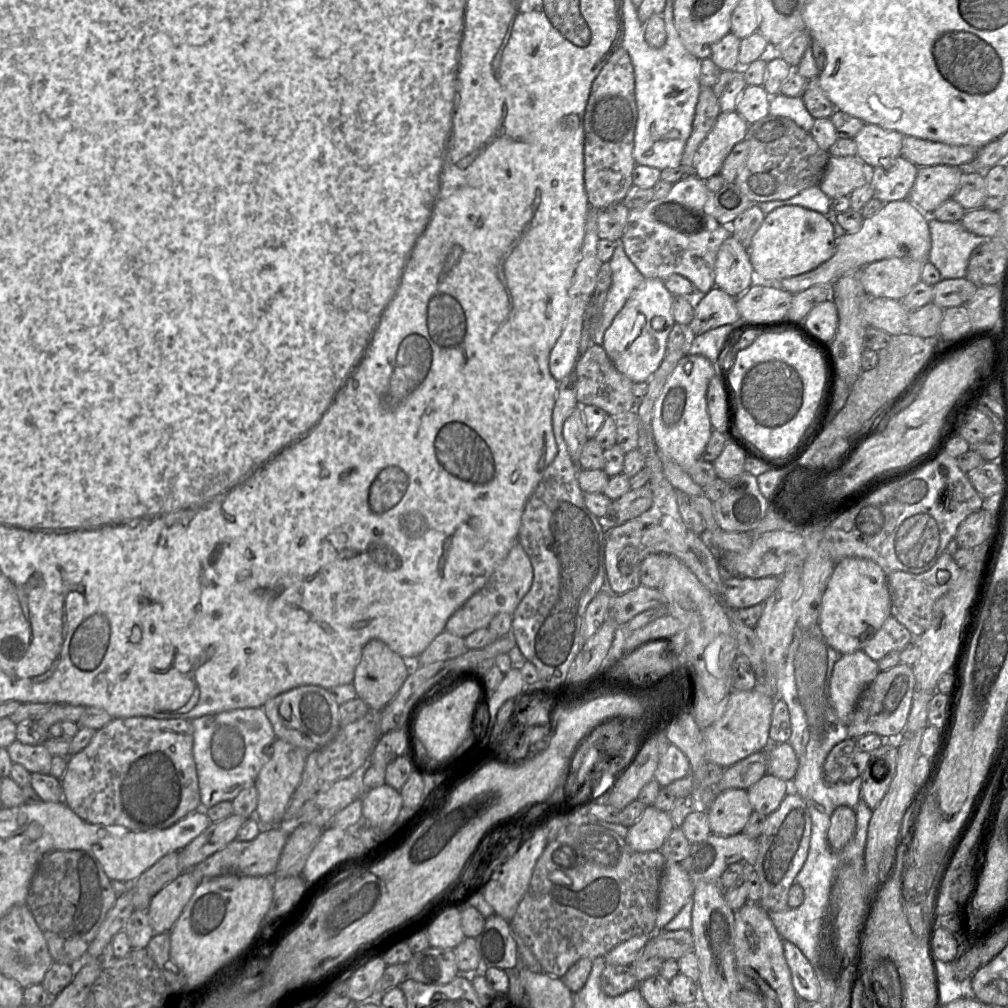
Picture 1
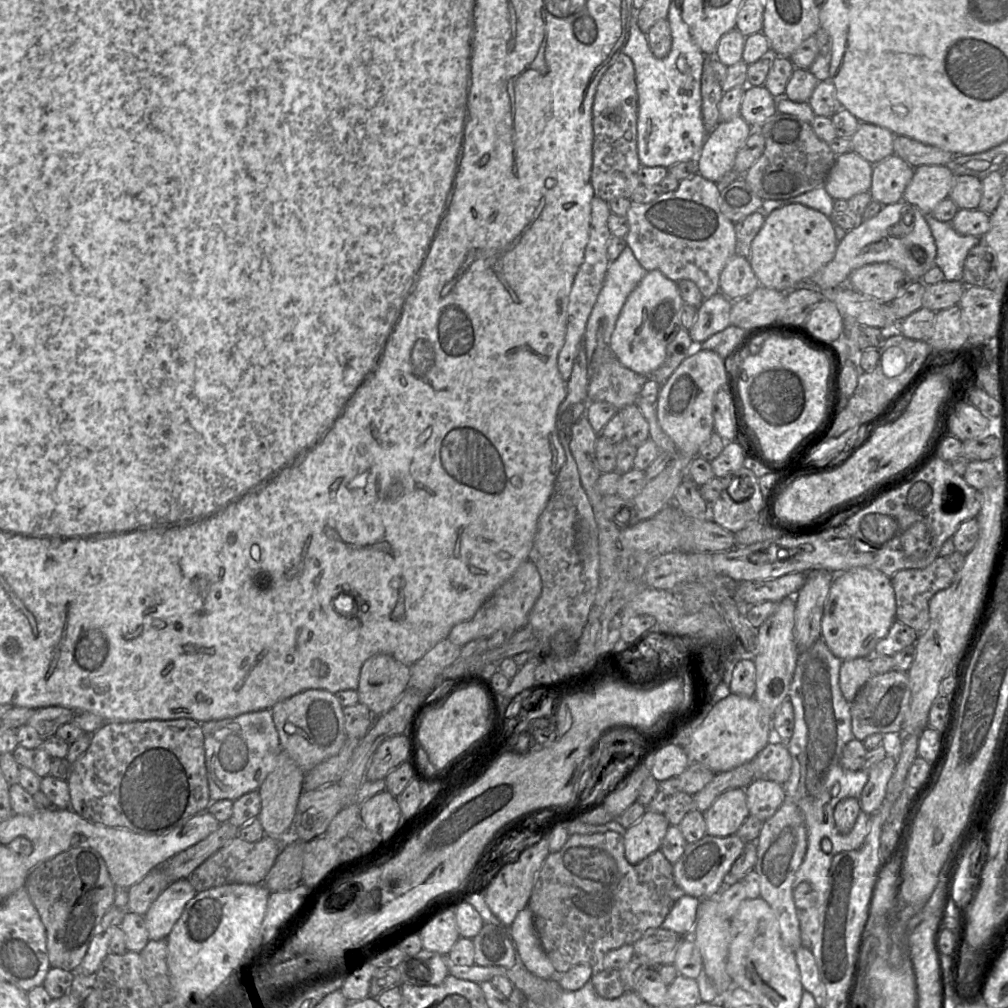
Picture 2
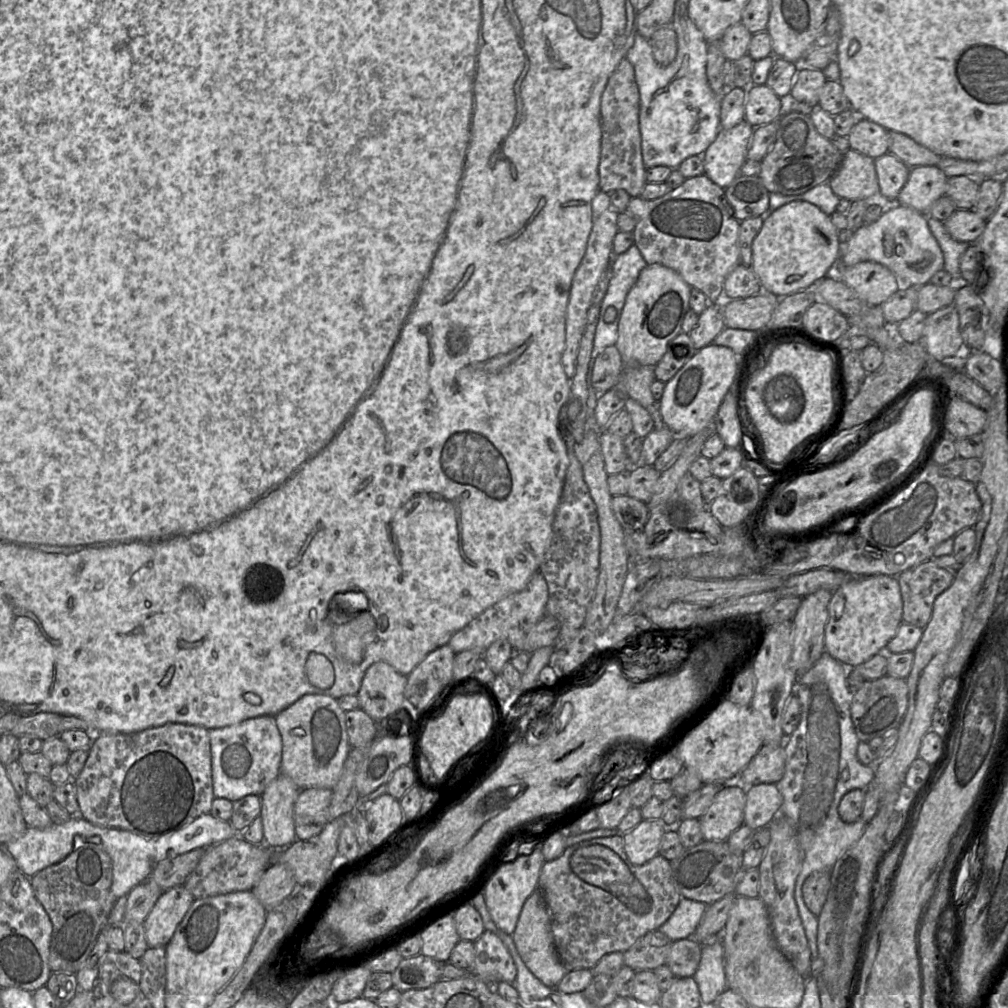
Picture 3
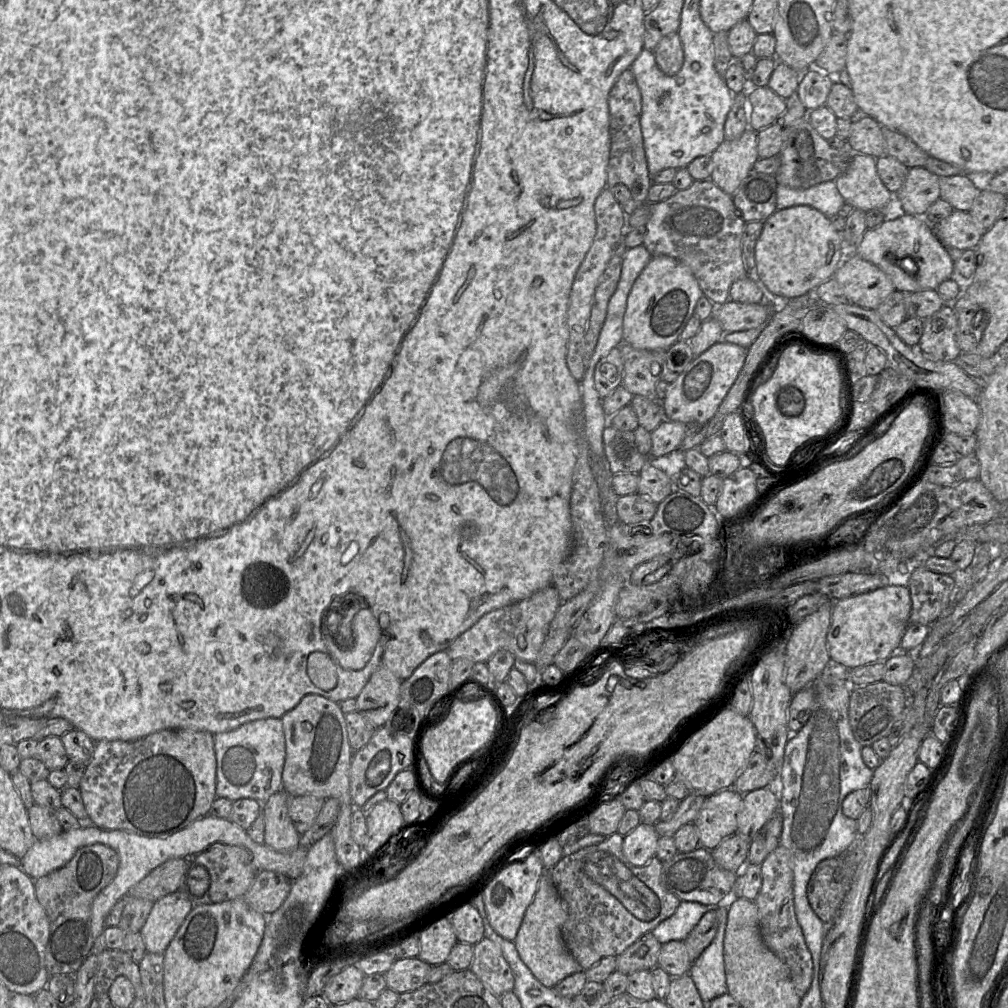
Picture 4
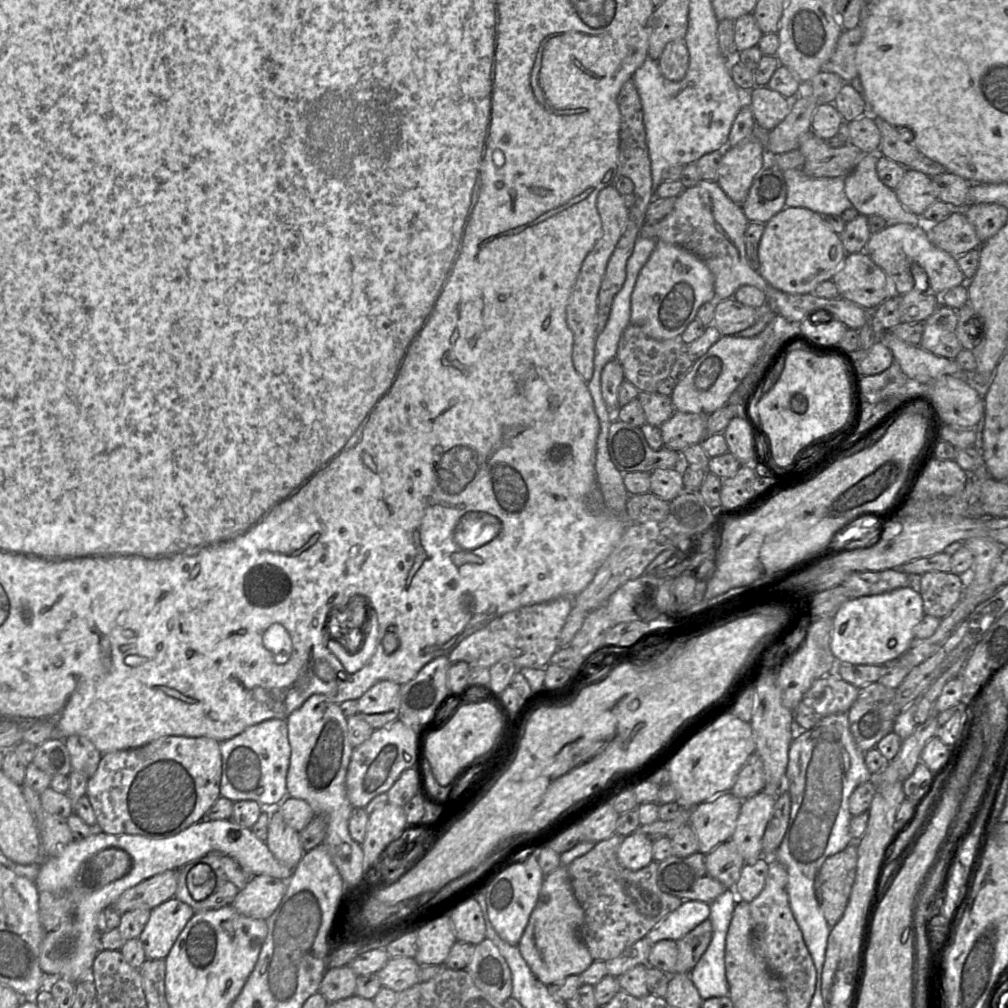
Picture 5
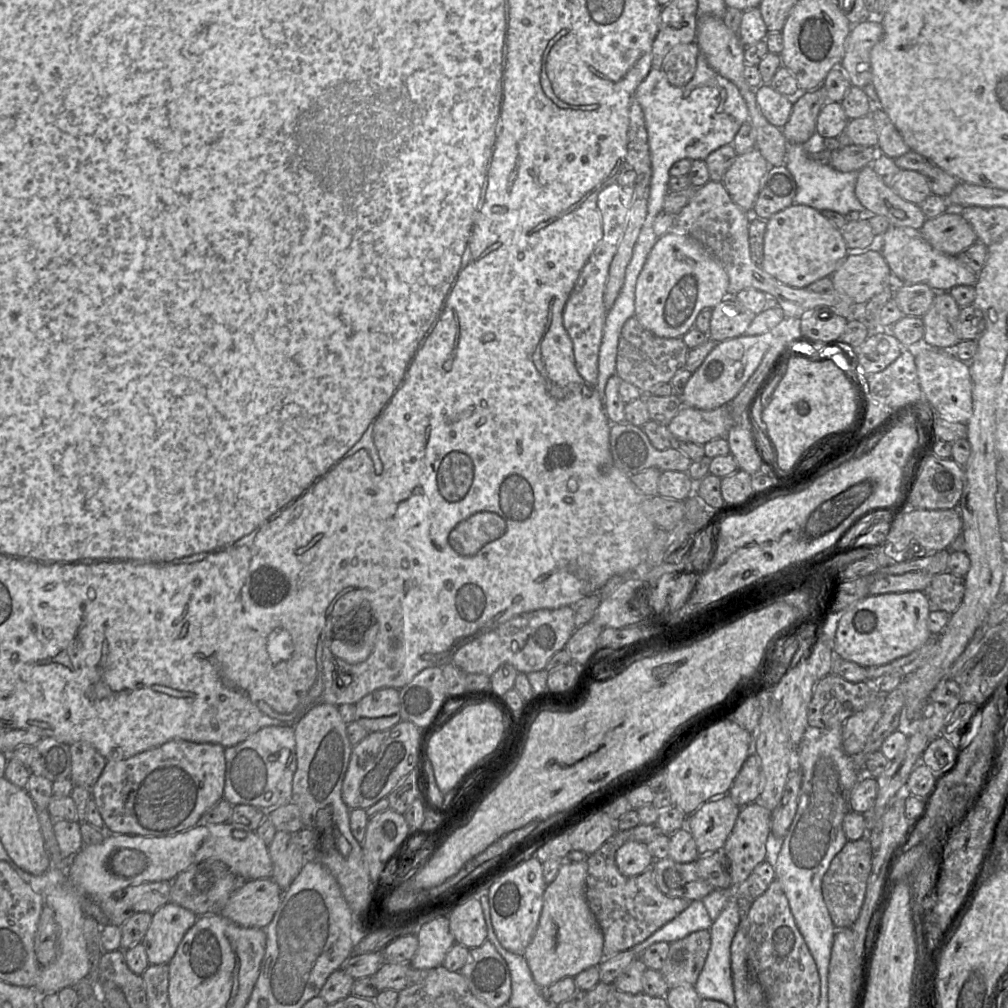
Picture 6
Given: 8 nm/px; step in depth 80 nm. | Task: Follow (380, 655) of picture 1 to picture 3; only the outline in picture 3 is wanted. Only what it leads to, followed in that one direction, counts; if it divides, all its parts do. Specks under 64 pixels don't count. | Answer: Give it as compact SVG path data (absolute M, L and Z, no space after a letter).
M384 661L372 664L365 672L357 693L359 706L375 722L405 706L407 676Z

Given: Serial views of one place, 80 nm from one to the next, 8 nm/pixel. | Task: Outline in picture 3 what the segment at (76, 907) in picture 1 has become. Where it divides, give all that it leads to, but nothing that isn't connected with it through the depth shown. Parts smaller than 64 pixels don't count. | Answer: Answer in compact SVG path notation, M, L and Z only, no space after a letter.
M83 841L78 843L78 847L74 849L65 859L62 861L48 866L30 878L31 886L34 892L36 899L43 906L44 910L48 914L50 921L52 923L52 935L50 940L49 947L49 959L48 964L51 969L51 972L56 973L65 973L65 974L76 974L76 972L82 967L83 963L88 958L90 952L92 951L97 937L101 930L105 926L105 914L104 914L104 902L109 893L110 886L113 880L113 871L112 871L112 861L110 856L101 848L100 845L94 843L83 843Z

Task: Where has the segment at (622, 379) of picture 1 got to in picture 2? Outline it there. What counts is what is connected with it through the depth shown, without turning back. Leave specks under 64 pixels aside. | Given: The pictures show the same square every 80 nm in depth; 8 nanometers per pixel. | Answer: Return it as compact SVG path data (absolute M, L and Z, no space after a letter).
M615 357L602 363L589 376L588 400L605 401L618 410L635 404L648 377L624 367Z

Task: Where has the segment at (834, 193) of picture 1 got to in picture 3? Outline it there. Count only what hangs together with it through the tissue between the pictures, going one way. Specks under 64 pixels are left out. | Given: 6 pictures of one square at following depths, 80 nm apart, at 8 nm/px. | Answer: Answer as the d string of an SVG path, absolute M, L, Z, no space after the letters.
M850 148L843 153L841 163L828 184L839 198L851 202L871 201L879 196L874 159Z

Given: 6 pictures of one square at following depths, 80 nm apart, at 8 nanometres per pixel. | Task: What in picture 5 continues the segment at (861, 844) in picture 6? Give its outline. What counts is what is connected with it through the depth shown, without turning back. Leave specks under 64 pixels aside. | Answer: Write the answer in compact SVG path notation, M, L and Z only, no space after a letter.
M857 842L829 856L815 878L815 895L830 927L841 919L848 903L857 866Z

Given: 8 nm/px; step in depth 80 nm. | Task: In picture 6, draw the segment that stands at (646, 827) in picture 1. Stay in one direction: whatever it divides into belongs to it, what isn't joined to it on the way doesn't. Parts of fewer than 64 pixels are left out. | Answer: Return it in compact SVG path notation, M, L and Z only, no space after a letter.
M629 841L618 848L615 861L621 874L633 877L651 868L655 860L647 844Z

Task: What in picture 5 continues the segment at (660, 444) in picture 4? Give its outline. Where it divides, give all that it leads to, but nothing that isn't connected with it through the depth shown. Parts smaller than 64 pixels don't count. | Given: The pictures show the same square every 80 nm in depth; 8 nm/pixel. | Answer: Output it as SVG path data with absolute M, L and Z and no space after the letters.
M675 411L661 426L663 446L682 452L686 447L701 443L707 435L707 418L710 414Z

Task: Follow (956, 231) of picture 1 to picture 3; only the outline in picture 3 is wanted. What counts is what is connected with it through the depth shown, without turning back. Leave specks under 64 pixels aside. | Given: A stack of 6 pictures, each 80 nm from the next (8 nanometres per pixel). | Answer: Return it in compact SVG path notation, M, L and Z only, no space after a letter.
M927 216L927 225L943 253L944 270L957 279L960 272L960 258L970 244L954 240L946 231L944 223L930 216Z

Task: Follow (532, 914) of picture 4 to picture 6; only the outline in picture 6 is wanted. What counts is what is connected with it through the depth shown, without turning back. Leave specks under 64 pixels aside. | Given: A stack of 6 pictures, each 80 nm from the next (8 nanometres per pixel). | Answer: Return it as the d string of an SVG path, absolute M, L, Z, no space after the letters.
M586 860L564 861L555 880L546 886L537 930L524 952L533 979L543 990L604 960L603 933L586 900L587 870Z

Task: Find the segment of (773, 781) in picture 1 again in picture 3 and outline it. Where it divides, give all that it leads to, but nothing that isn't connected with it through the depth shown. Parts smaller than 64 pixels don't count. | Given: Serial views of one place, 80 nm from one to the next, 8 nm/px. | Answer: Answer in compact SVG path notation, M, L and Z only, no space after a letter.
M761 783L746 787L744 824L754 830L768 826L780 813L783 796L777 784Z

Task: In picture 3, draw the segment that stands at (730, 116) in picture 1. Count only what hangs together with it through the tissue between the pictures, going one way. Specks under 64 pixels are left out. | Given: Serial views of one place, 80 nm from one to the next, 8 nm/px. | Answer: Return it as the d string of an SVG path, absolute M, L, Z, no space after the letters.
M746 120L730 129L720 129L703 154L704 175L723 189L727 188L747 160L754 129Z

